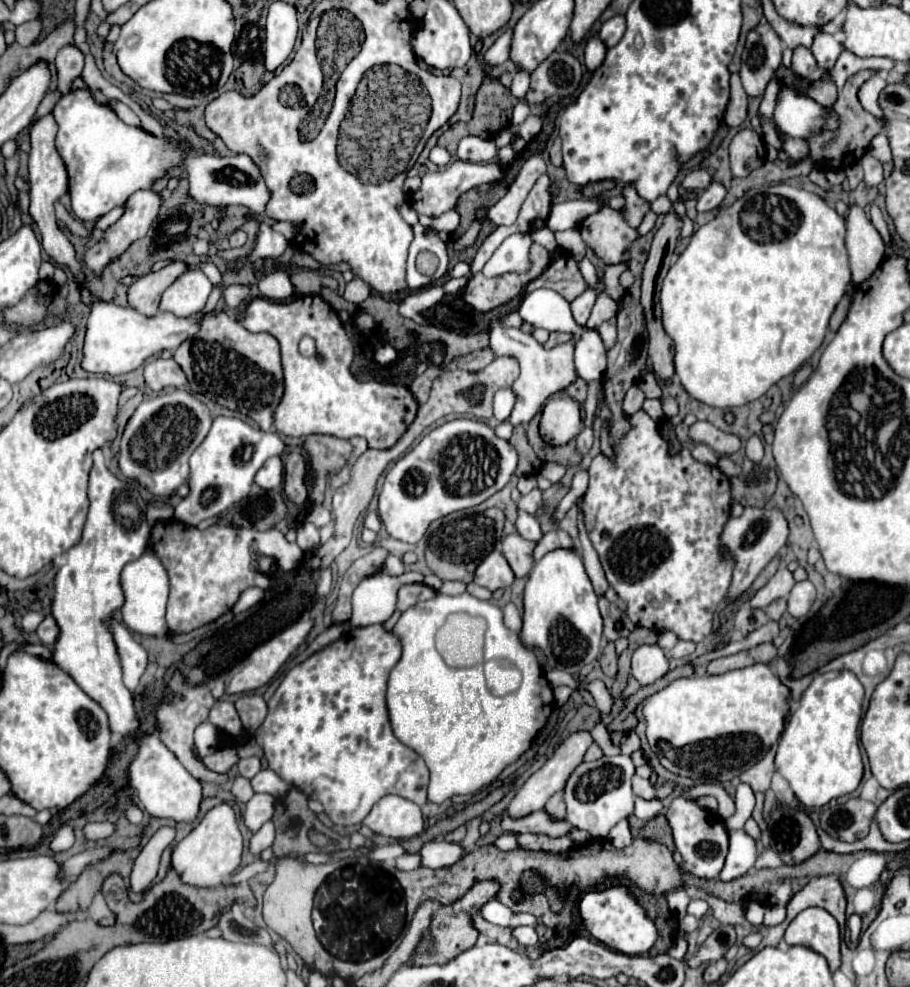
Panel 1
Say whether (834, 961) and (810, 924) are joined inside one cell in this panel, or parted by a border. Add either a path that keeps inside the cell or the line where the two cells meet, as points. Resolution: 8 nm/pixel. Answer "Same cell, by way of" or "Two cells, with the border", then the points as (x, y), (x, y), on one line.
Same cell, by way of (833, 954), (818, 918)

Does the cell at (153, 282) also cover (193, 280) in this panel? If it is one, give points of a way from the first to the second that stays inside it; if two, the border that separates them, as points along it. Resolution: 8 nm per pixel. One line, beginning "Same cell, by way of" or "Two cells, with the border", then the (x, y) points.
Two cells, with the border (159, 312), (159, 304), (164, 291), (182, 273), (185, 273), (188, 267)

